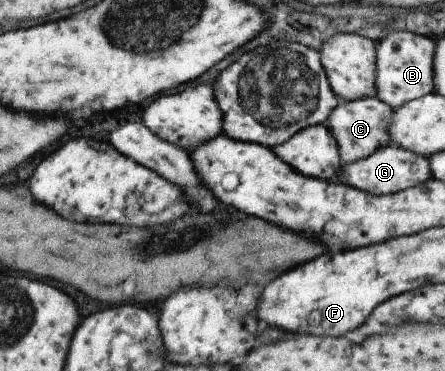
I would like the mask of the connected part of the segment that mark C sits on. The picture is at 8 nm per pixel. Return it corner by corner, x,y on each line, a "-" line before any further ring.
377,98
359,99
346,103
340,100
324,124
335,135
343,165
367,158
390,144
388,128
393,115
392,106

